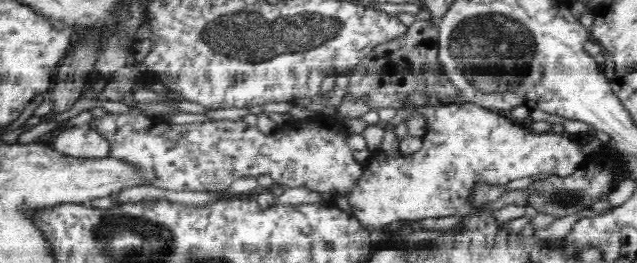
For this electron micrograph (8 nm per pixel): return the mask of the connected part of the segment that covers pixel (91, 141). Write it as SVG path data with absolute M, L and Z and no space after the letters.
M90 125L63 128L51 147L67 156L97 159L110 156L111 143Z

